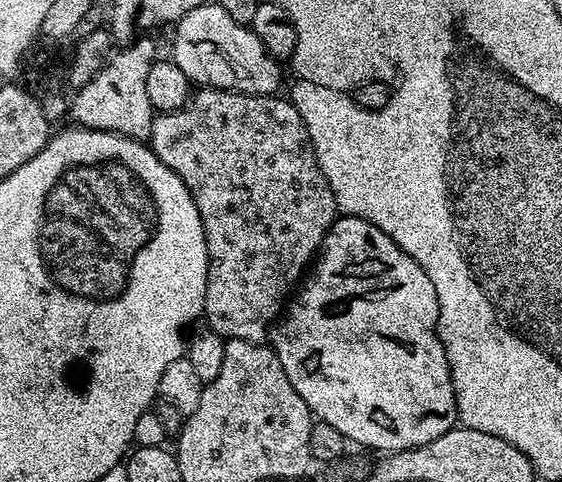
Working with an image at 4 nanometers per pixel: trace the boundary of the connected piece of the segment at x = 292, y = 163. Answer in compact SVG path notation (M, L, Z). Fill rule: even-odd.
M201 88L190 97L182 110L172 110L166 114L158 113L151 124L151 132L147 142L153 147L155 156L159 160L163 160L163 164L167 164L167 168L176 172L179 180L183 180L183 184L187 184L187 192L191 192L191 196L195 200L195 208L199 208L199 216L203 220L203 232L207 240L207 256L209 257L207 296L203 311L204 321L220 338L264 343L270 337L271 327L278 321L291 291L298 285L306 267L314 261L315 255L321 249L321 242L325 239L325 233L331 228L334 218L339 214L335 204L335 196L319 168L313 146L309 142L309 133L303 124L303 116L299 116L297 109L285 96L238 94L236 90Z

